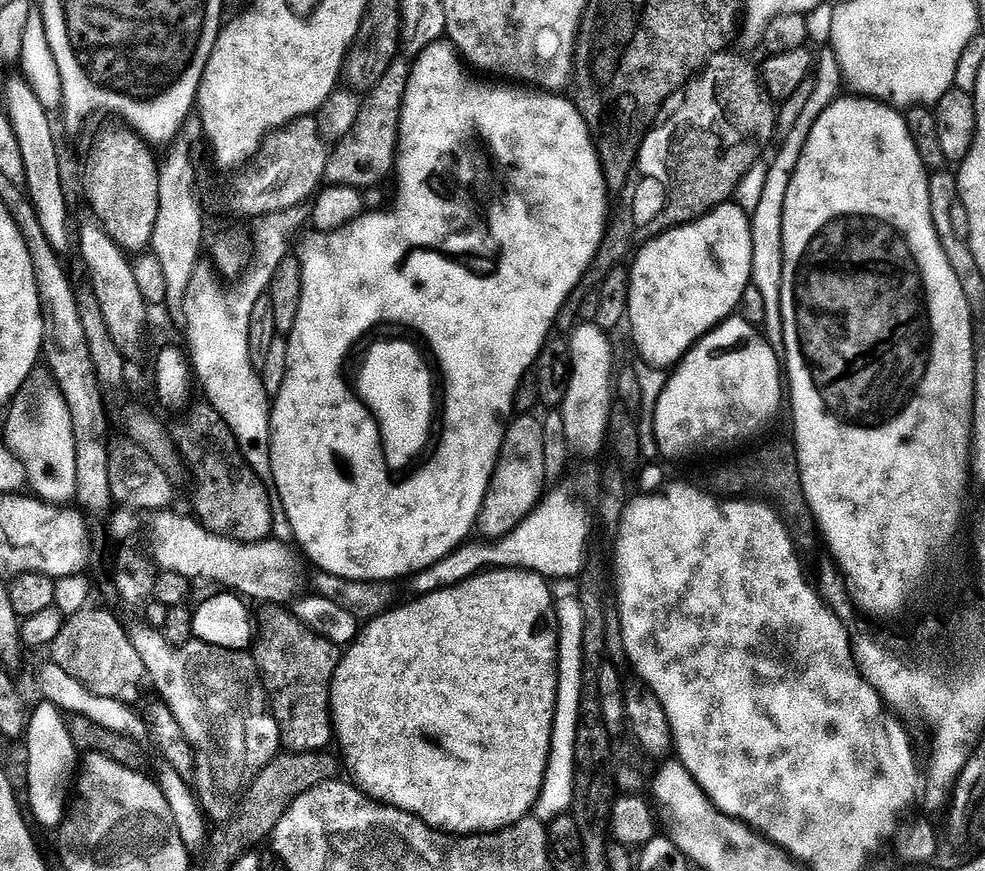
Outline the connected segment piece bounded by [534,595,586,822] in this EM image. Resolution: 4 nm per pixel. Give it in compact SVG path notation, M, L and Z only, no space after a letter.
M579 595L556 601L556 624L560 627L560 681L556 695L556 717L552 727L552 752L548 756L548 769L540 797L536 799L534 816L537 820L550 821L571 809L576 777L576 735L580 726L584 703L583 638L586 631L586 615Z

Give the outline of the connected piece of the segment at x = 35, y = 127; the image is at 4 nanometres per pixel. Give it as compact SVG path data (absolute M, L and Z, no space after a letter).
M20 74L7 82L4 88L4 100L6 102L4 110L11 122L22 156L24 170L22 184L26 189L27 197L33 202L37 200L50 202L56 194L52 185L56 186L60 182L60 158L50 122L52 120L51 115L38 101L28 80Z

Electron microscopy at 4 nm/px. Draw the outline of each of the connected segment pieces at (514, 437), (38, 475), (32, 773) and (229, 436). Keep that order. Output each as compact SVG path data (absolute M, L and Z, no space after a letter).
M539 415L518 416L504 429L502 450L496 459L486 498L480 507L478 532L481 532L481 537L488 540L502 538L522 523L545 496L544 483L549 483L550 480L546 468L545 445L542 442L542 419Z
M52 390L44 396L42 408L48 411L48 416L39 413L35 417L40 428L36 428L36 436L28 440L28 444L20 444L20 450L16 454L24 462L27 479L32 480L31 491L35 493L45 504L64 506L64 498L70 501L77 499L77 455L75 454L74 425L59 391Z
M40 702L37 708L33 707L28 718L27 744L29 804L27 807L30 809L31 819L44 828L59 829L64 823L66 809L70 804L70 789L78 772L78 753L65 713L47 702Z
M212 404L194 405L170 428L170 444L192 475L194 516L209 532L242 544L256 544L272 536L269 485L262 483L260 472L250 470L249 457L240 452L230 426Z

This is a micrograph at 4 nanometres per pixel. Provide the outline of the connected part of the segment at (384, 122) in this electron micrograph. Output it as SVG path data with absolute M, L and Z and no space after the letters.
M401 59L381 71L380 79L371 85L369 92L372 93L363 97L364 105L358 114L358 122L354 122L350 134L335 141L325 176L325 181L329 185L369 190L368 188L391 177L400 147L400 119L413 66L411 59Z

